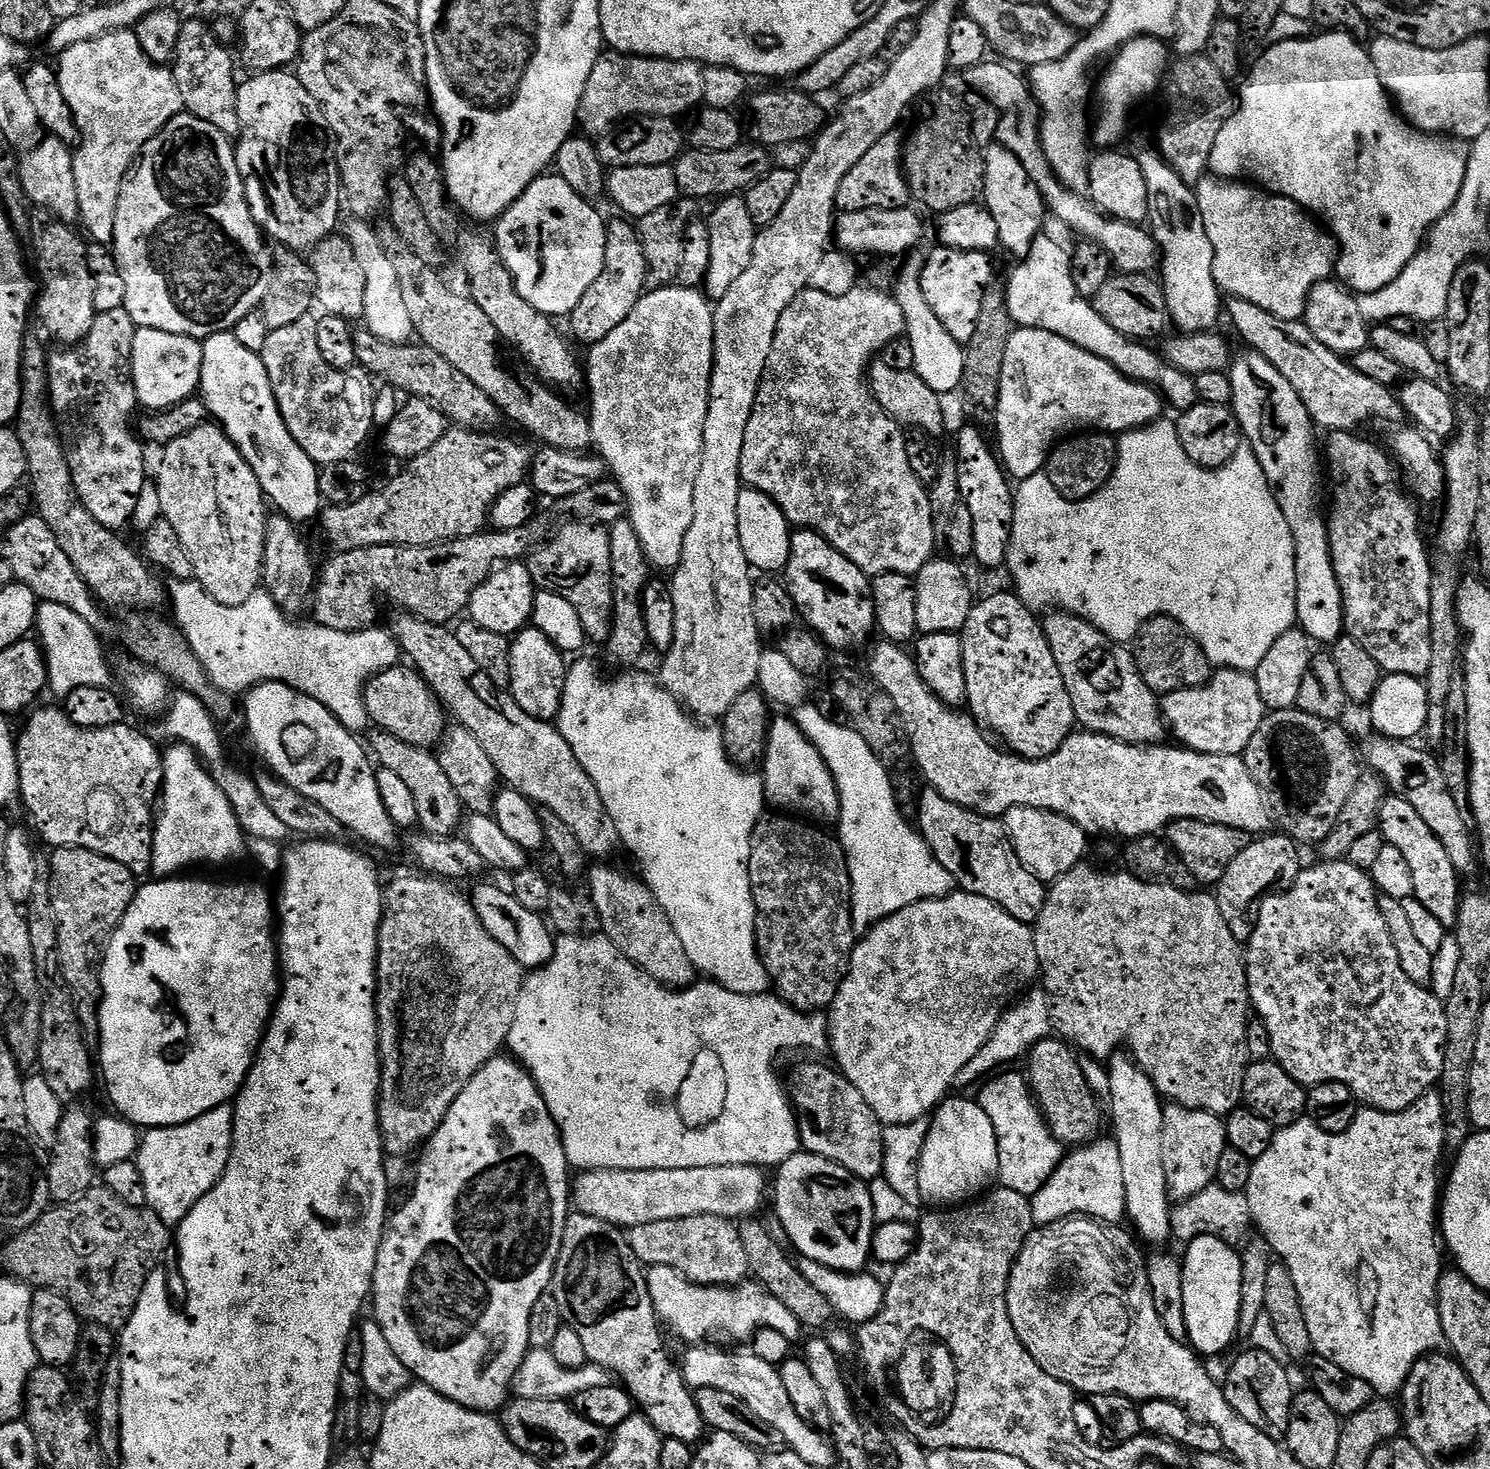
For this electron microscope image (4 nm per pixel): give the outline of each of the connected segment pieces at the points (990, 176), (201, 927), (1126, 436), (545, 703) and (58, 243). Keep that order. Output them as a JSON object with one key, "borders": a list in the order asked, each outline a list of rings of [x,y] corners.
{"borders":[[[[995,142],[983,149],[984,158],[984,194],[982,204],[993,215],[998,228],[999,247],[1010,255],[1023,258],[1030,252],[1031,243],[1044,228],[1046,205],[1038,186],[1026,174],[1026,166],[1010,154],[1004,145]]],[[[156,878],[153,884],[148,884],[139,889],[136,897],[130,902],[122,922],[116,927],[116,933],[108,941],[107,948],[104,949],[104,963],[100,966],[100,985],[104,995],[100,998],[100,1058],[98,1054],[98,1068],[104,1071],[104,1084],[108,1087],[108,1096],[112,1099],[112,1104],[117,1113],[129,1120],[131,1124],[139,1126],[141,1129],[149,1130],[153,1128],[174,1127],[176,1124],[184,1124],[192,1119],[198,1118],[207,1111],[214,1110],[215,1107],[222,1107],[229,1102],[235,1101],[240,1088],[244,1085],[244,1079],[248,1077],[248,1071],[256,1060],[256,1054],[260,1051],[260,1041],[264,1039],[264,1029],[268,1026],[268,1021],[272,1018],[274,1005],[278,1000],[278,948],[274,943],[274,904],[268,901],[268,896],[256,884],[215,884],[212,880],[184,880],[188,878]]],[[[1161,418],[1154,424],[1136,428],[1133,432],[1125,432],[1119,437],[1116,445],[1116,468],[1111,478],[1106,482],[1106,486],[1102,486],[1102,490],[1087,496],[1085,500],[1074,501],[1060,496],[1058,490],[1054,490],[1054,482],[1050,482],[1047,471],[1019,481],[1014,499],[1016,505],[1006,569],[1008,568],[1013,582],[1016,583],[1015,595],[1019,596],[1020,601],[1028,608],[1070,612],[1073,616],[1090,622],[1098,630],[1102,630],[1102,634],[1122,645],[1135,641],[1140,628],[1150,618],[1169,616],[1200,643],[1206,658],[1217,669],[1233,668],[1239,672],[1251,673],[1255,673],[1266,654],[1269,654],[1270,648],[1274,646],[1274,642],[1281,638],[1282,634],[1297,627],[1294,538],[1262,470],[1262,462],[1258,462],[1254,450],[1247,442],[1241,443],[1238,454],[1234,454],[1234,458],[1226,466],[1215,470],[1203,468],[1189,458],[1186,450],[1182,450],[1175,423],[1171,419]]],[[[531,626],[517,632],[510,640],[510,682],[507,691],[512,693],[514,702],[530,714],[530,718],[555,721],[560,714],[562,694],[570,667],[565,653],[560,651],[542,630]]],[[[33,211],[30,241],[37,256],[35,271],[39,283],[40,280],[44,283],[44,289],[41,292],[39,289],[34,312],[40,315],[45,330],[60,346],[82,343],[86,334],[90,334],[90,326],[94,326],[98,315],[94,306],[94,274],[90,274],[88,265],[88,244],[76,230],[73,225],[63,224],[54,214]]]]}

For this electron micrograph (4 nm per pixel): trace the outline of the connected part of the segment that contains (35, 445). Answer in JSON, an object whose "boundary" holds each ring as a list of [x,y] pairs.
{"boundary":[[[33,334],[25,335],[24,349],[20,355],[20,409],[16,412],[14,430],[22,442],[22,450],[26,454],[28,463],[27,483],[32,483],[30,487],[30,500],[34,505],[35,515],[50,526],[50,531],[54,538],[58,538],[58,546],[62,546],[66,558],[74,562],[74,570],[82,576],[82,582],[92,591],[93,596],[105,609],[128,608],[124,610],[156,610],[160,603],[166,600],[166,584],[160,581],[161,577],[150,567],[147,560],[139,551],[136,552],[123,540],[123,535],[117,534],[113,529],[102,526],[86,506],[78,498],[74,490],[74,480],[72,471],[68,466],[68,452],[66,444],[60,441],[60,432],[56,429],[57,413],[53,412],[52,405],[48,399],[48,357],[49,349],[44,349],[44,344]]]}

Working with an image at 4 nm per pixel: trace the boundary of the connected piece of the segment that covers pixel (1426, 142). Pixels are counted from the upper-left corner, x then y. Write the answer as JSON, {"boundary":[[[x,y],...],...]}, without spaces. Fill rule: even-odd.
{"boundary":[[[1328,30],[1316,35],[1320,36],[1314,37],[1313,40],[1284,40],[1281,44],[1265,50],[1264,57],[1253,66],[1252,73],[1243,77],[1244,85],[1238,88],[1236,110],[1226,122],[1226,126],[1222,126],[1218,138],[1214,138],[1214,150],[1210,150],[1208,167],[1213,177],[1225,182],[1251,182],[1271,192],[1273,196],[1285,196],[1287,200],[1293,200],[1305,212],[1319,218],[1330,229],[1338,245],[1335,275],[1356,294],[1382,290],[1390,286],[1394,278],[1402,274],[1402,270],[1406,270],[1408,263],[1420,253],[1433,226],[1440,221],[1442,214],[1450,210],[1450,206],[1454,206],[1462,190],[1462,182],[1466,178],[1469,145],[1463,140],[1453,140],[1413,128],[1394,107],[1374,70],[1369,49],[1361,41],[1349,36],[1347,32]]]}

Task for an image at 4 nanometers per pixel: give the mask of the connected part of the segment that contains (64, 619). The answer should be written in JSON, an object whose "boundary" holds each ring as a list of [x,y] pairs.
{"boundary":[[[41,603],[36,613],[35,631],[38,635],[39,643],[44,649],[44,663],[48,666],[48,688],[57,698],[63,698],[70,695],[78,686],[98,686],[105,687],[109,683],[108,679],[113,679],[114,672],[108,669],[108,660],[104,657],[104,648],[100,645],[97,629],[92,628],[74,610],[66,610],[66,606],[57,604]]]}

